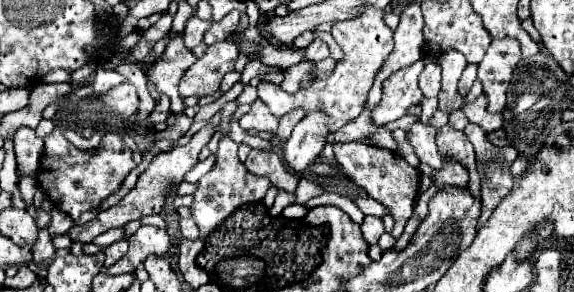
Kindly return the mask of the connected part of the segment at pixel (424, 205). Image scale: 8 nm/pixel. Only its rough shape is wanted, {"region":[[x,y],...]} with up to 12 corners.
{"region":[[420,194],[414,213],[421,221],[428,213],[428,201],[435,194]]}

